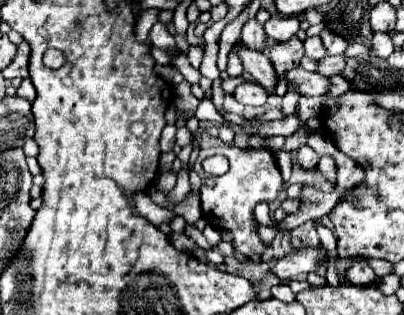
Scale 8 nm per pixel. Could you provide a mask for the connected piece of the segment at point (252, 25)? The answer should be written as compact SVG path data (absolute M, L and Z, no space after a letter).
M248 20L242 28L242 40L248 48L254 48L258 52L264 52L268 48L268 42L266 42L266 32L264 28L256 22L256 20Z

